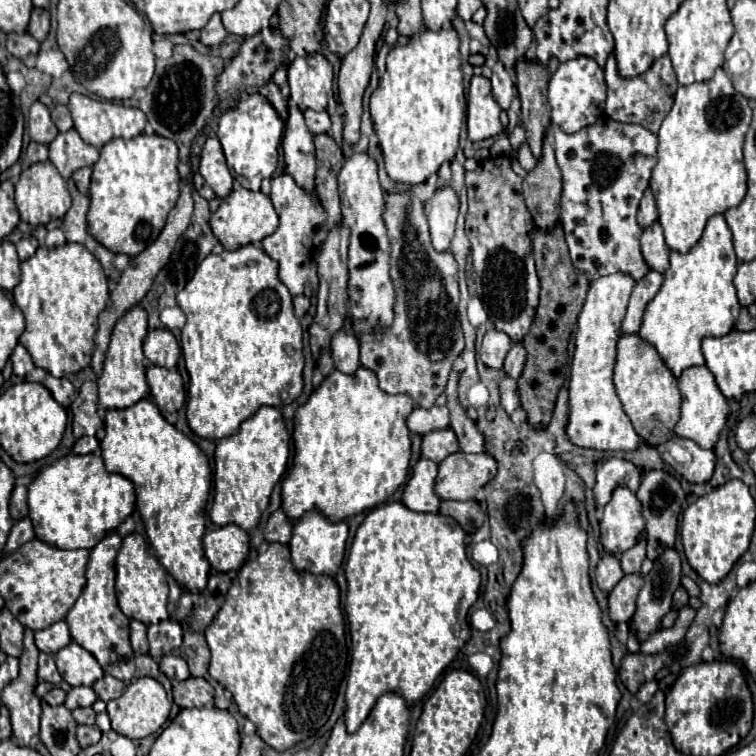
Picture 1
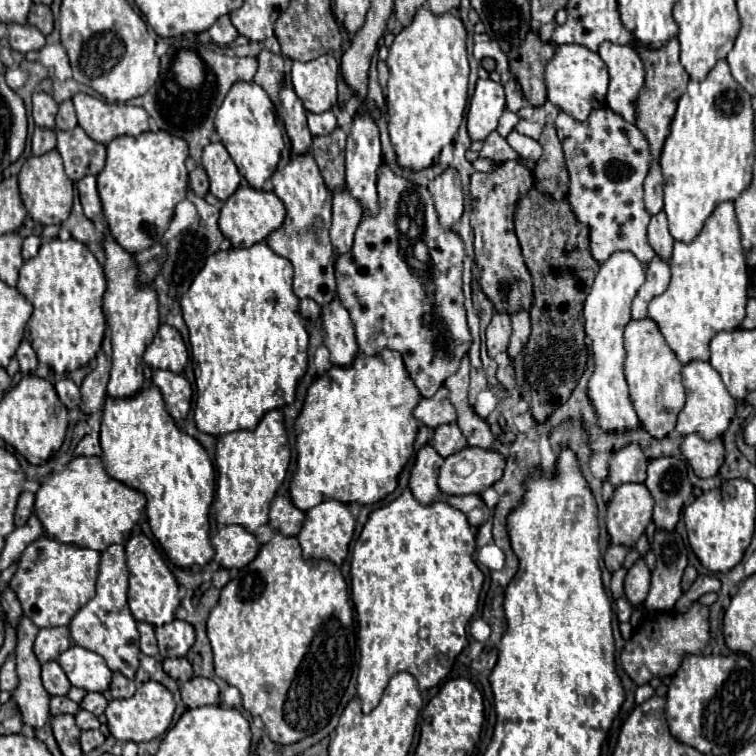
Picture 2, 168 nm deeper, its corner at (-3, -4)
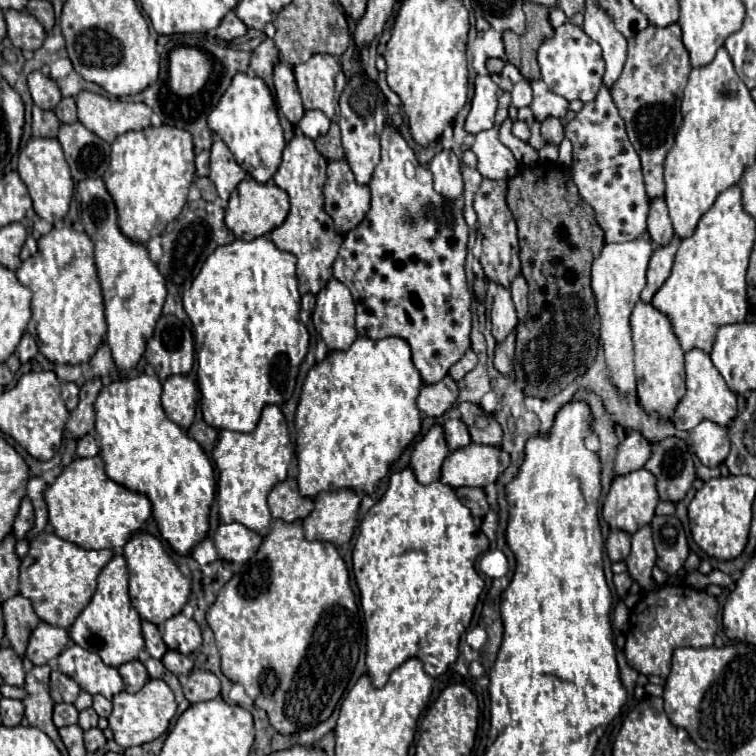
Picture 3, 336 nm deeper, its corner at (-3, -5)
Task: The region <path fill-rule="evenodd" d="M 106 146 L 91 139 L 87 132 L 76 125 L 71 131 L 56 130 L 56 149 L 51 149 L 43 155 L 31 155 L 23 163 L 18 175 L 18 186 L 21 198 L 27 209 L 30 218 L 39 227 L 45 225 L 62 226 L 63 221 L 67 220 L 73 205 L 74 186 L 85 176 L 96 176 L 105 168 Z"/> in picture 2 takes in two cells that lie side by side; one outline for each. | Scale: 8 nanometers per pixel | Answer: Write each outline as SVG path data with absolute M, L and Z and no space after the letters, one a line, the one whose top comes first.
M79 125L71 131L56 130L56 148L62 157L65 174L75 183L82 177L99 175L105 168L106 146L91 139Z
M57 148L43 155L31 155L21 167L18 186L28 215L37 226L62 226L63 221L69 217L73 205L75 182L65 174L62 157Z

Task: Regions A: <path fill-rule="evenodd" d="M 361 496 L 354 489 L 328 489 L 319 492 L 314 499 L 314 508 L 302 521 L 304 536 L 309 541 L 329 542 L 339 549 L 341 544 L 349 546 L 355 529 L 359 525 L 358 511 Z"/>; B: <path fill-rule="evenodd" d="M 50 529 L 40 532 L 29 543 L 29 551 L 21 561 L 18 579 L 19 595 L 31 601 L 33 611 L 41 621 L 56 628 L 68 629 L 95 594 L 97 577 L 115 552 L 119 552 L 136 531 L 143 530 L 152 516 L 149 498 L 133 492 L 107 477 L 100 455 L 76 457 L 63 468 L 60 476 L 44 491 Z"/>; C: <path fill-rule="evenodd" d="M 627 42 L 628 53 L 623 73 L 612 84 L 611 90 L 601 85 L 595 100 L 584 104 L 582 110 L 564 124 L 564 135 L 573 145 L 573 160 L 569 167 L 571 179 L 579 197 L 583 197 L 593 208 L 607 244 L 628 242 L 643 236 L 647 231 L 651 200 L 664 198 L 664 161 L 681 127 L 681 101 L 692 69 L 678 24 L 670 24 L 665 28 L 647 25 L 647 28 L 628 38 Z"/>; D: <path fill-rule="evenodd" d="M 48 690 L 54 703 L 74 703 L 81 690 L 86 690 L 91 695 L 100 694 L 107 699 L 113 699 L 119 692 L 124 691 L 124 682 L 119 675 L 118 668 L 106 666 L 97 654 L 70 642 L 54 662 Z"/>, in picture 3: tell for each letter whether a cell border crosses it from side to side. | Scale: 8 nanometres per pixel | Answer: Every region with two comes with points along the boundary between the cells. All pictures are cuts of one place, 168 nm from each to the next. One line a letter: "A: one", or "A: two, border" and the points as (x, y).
A: one
B: two, border (49, 529), (59, 537), (72, 541), (81, 547), (87, 549), (108, 548), (114, 552)
C: two, border (610, 91), (611, 99), (624, 121), (628, 139), (638, 155), (644, 190), (650, 200)
D: two, border (54, 667), (68, 675), (78, 685), (80, 690)

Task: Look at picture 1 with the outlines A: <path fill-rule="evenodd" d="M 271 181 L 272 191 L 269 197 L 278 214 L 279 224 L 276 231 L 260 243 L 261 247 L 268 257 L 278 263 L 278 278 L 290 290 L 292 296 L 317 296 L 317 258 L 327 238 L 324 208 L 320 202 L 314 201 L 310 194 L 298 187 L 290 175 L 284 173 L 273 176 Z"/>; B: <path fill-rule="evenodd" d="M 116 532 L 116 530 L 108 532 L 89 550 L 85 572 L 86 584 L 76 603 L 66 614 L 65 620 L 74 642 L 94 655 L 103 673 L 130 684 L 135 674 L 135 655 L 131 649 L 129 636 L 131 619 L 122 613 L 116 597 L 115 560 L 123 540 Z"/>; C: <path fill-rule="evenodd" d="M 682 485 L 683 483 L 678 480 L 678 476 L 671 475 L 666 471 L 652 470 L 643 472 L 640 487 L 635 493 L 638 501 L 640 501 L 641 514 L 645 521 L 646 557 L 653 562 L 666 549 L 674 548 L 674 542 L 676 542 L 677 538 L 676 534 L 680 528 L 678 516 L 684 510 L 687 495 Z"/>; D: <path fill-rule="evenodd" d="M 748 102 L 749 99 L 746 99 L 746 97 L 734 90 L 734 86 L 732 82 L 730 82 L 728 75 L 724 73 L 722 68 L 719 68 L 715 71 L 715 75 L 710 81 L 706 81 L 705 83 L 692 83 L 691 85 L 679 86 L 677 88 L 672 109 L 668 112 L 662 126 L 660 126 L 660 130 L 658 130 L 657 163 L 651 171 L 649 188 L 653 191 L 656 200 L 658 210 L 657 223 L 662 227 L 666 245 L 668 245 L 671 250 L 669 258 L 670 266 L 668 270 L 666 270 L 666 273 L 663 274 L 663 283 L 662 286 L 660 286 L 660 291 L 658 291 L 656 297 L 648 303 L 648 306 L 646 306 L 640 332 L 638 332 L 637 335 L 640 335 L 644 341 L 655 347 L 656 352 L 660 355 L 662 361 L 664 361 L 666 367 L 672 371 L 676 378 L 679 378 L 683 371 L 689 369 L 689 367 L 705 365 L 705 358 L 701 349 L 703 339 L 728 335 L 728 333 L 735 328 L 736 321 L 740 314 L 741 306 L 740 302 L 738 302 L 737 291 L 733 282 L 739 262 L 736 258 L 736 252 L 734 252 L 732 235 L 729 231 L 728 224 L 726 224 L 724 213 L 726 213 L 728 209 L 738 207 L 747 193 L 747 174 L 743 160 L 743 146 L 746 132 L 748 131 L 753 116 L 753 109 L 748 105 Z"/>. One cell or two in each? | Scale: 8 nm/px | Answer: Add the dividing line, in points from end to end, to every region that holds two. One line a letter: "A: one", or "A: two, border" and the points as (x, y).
A: one
B: one
C: one
D: two, border (723, 215), (714, 214), (705, 223), (699, 239), (685, 253), (675, 250), (671, 251)

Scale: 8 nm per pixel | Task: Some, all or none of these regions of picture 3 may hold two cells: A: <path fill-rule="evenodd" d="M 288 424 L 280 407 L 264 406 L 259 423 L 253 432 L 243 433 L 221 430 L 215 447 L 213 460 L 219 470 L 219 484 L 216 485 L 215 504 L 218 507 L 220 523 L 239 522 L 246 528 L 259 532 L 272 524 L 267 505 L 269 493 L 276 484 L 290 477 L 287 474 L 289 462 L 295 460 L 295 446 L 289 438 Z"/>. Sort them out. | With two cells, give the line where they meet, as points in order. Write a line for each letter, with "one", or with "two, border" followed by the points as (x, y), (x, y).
A: one

